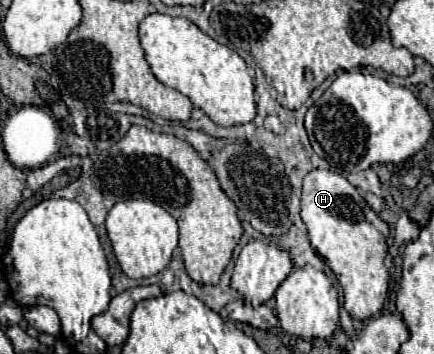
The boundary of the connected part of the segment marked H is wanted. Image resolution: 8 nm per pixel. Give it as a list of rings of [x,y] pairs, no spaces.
[[[317,168],[303,178],[301,204],[311,246],[335,272],[343,288],[343,306],[349,316],[355,320],[367,320],[379,314],[389,290],[389,270],[383,262],[387,254],[389,224],[371,210],[347,178],[329,170]]]

